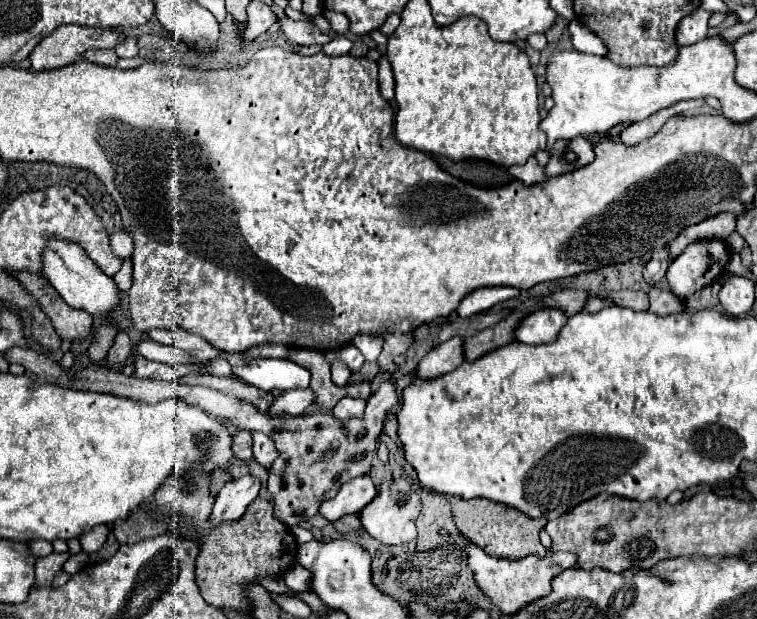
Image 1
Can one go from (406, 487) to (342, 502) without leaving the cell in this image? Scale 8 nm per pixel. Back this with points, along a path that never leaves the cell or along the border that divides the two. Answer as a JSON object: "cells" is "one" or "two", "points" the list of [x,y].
{"cells":"two","points":[[358,515],[360,513],[360,510],[363,510],[366,507],[366,504],[369,504],[372,501],[372,498],[376,496],[377,486]]}

